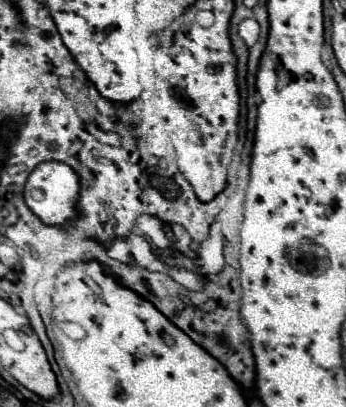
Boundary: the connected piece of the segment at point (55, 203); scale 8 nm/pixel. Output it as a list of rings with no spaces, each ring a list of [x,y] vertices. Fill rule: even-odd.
[[[58,161],[40,163],[26,181],[24,199],[26,205],[48,225],[62,225],[76,215],[76,199],[80,191],[80,179],[72,167]]]

